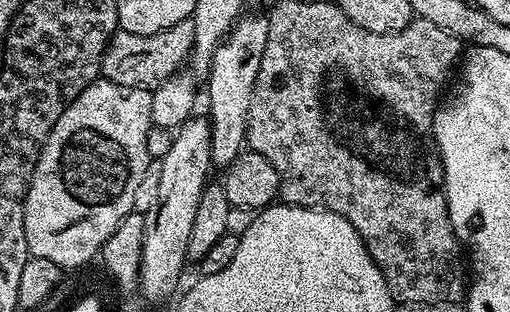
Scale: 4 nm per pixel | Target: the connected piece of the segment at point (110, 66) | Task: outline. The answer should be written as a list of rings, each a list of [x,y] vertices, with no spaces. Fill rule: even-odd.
[[[191,18],[175,22],[175,26],[165,28],[159,34],[144,36],[118,30],[109,37],[109,45],[101,59],[101,76],[128,88],[152,90],[164,84],[170,76],[176,76],[182,71],[192,53],[194,42],[195,22]]]

